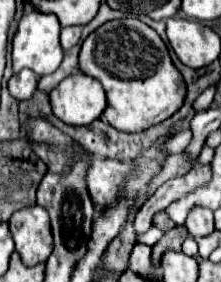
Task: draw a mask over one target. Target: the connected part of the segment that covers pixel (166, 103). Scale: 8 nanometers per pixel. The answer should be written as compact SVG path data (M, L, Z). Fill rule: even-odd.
M138 18L110 20L94 30L82 42L80 70L104 86L108 98L104 118L122 132L142 132L164 122L186 98L184 78L172 64L164 40Z

